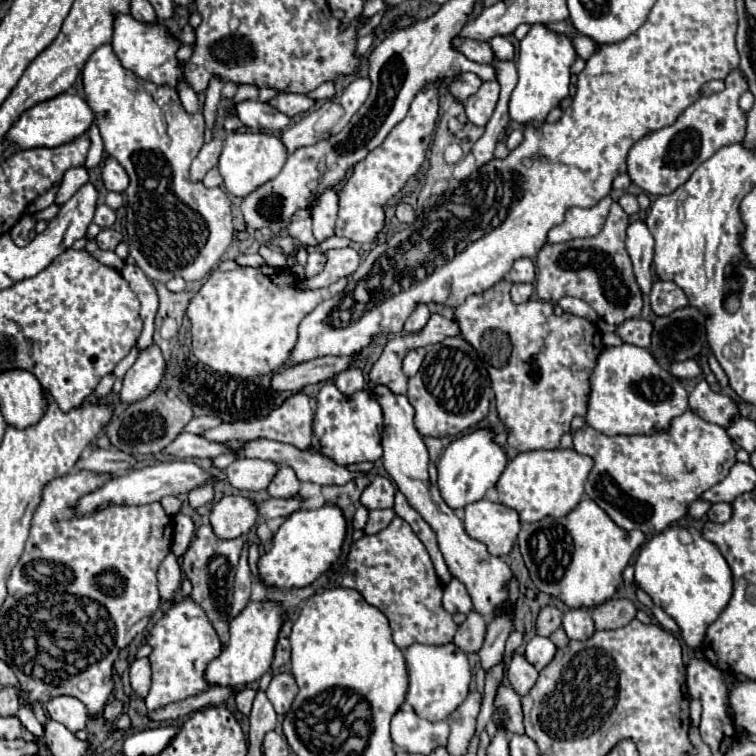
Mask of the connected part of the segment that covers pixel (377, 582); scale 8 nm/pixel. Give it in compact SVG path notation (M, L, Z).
M395 517L383 531L355 541L347 557L347 571L335 573L331 585L357 589L369 605L379 607L391 623L399 649L413 643L443 645L453 641L457 625L453 615L443 609L443 583L437 579L425 545L401 517Z

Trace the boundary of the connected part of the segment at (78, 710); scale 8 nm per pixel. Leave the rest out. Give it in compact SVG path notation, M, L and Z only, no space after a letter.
M67 695L53 697L47 703L47 711L49 711L49 717L53 721L63 723L73 733L79 731L79 729L85 729L87 707L79 699L75 699L75 697L67 697Z

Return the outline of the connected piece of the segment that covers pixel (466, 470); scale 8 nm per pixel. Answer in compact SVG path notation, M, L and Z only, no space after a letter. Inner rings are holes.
M481 427L467 435L457 437L455 441L449 443L449 447L443 451L437 463L437 471L439 471L437 485L443 501L451 509L459 509L483 499L485 493L491 487L495 487L505 465L507 465L507 453L503 451L501 445L495 443L495 433L489 427Z

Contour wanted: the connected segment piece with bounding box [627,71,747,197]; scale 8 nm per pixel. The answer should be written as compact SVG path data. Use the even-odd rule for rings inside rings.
M733 71L725 79L725 89L721 93L701 97L685 109L677 123L645 135L641 141L637 141L627 157L627 173L631 181L647 195L669 195L677 187L681 187L689 179L689 175L717 149L743 141L747 113L739 107L739 97L745 91L745 79L741 79L739 71Z

